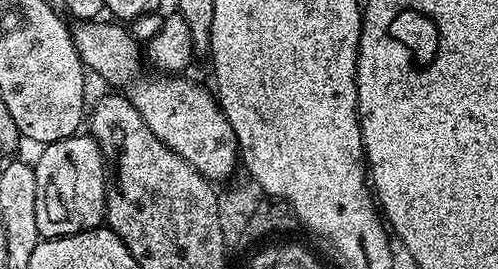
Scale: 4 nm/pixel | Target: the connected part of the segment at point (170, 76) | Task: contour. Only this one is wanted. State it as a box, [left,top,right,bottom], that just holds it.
[71,21,241,181]

